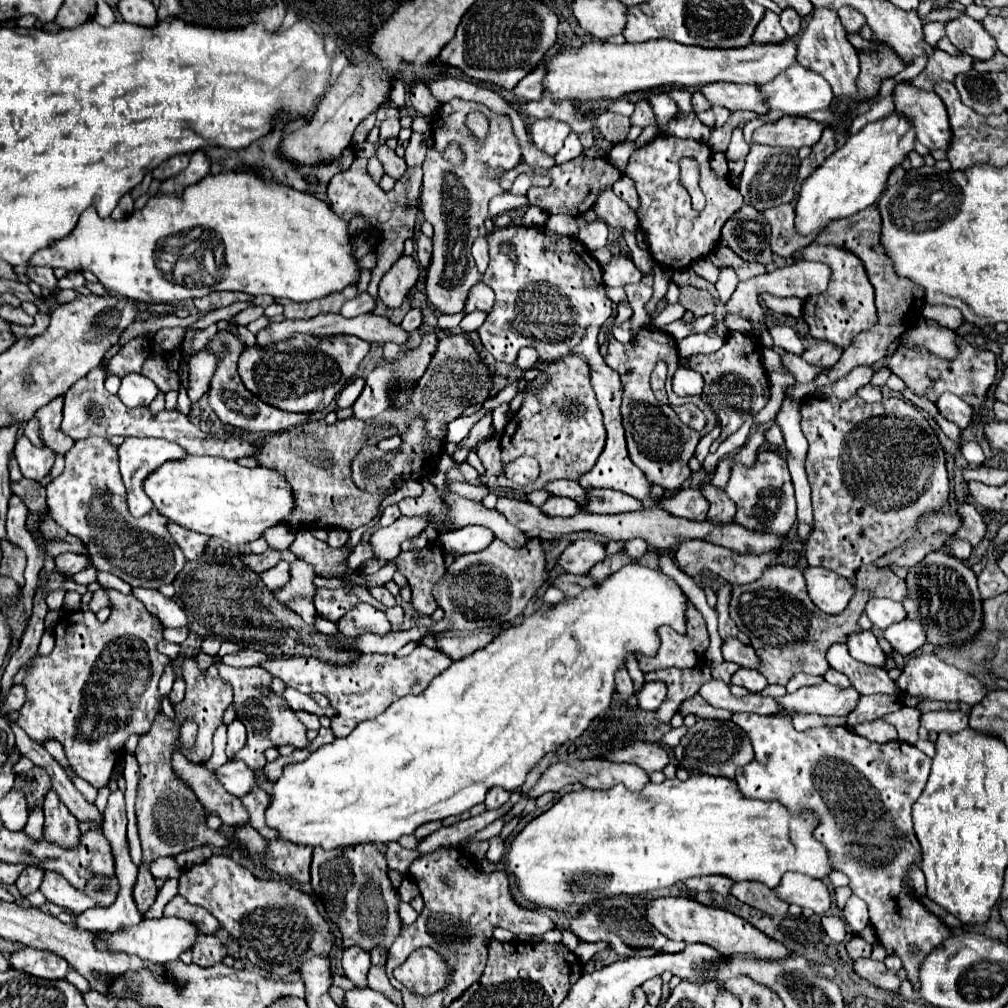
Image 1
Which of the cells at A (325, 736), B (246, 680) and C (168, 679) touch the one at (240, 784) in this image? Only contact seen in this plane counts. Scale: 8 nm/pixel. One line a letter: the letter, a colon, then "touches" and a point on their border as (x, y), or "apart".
A: apart
B: touches (245, 763)
C: apart

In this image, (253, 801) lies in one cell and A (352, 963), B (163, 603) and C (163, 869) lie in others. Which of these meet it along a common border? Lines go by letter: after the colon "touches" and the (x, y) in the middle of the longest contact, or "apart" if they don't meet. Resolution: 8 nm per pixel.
A: apart
B: apart
C: apart

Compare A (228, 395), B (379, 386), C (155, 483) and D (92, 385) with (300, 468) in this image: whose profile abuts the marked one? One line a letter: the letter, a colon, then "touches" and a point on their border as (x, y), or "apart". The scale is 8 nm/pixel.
A: touches (285, 430)
B: touches (359, 419)
C: touches (287, 483)
D: touches (257, 448)

